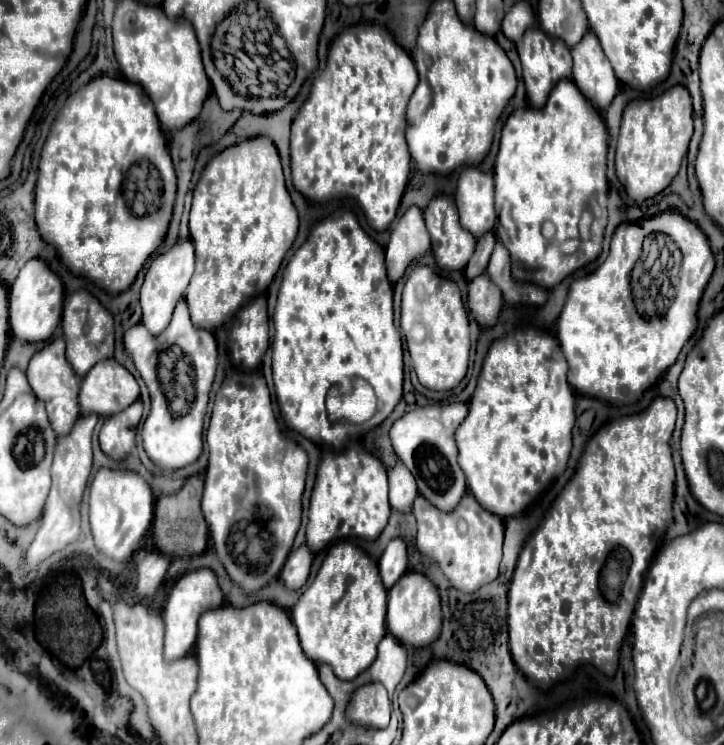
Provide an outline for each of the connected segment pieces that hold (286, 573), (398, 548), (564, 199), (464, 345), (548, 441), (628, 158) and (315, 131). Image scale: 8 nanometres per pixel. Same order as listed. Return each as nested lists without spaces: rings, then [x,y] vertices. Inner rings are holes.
[[[302,544],[296,550],[292,550],[288,560],[286,560],[286,564],[284,564],[284,568],[282,568],[282,572],[280,572],[280,580],[288,588],[298,590],[308,580],[312,558],[314,558],[314,554],[306,544]]]
[[[394,538],[388,542],[384,554],[378,560],[378,568],[386,588],[392,588],[392,584],[396,584],[396,580],[408,570],[406,544],[402,538]]]
[[[568,78],[556,84],[544,108],[526,106],[516,108],[508,114],[502,126],[500,150],[494,164],[494,180],[498,222],[502,224],[512,242],[512,276],[516,276],[516,280],[526,280],[544,288],[552,288],[562,282],[562,278],[570,272],[598,258],[598,254],[602,252],[602,232],[608,224],[609,191],[613,188],[606,180],[606,150],[608,132],[600,112],[592,108],[592,102]],[[583,214],[603,214],[603,220],[594,216],[592,240],[588,240],[588,244],[583,241],[590,232],[588,220],[583,223]]]
[[[414,264],[402,292],[400,330],[422,386],[430,390],[452,390],[468,370],[470,322],[456,282],[438,276],[426,264]]]
[[[516,328],[514,332],[494,340],[484,358],[478,386],[468,402],[468,416],[456,428],[456,446],[460,450],[458,462],[466,474],[468,490],[500,518],[520,514],[550,480],[566,470],[572,450],[574,426],[574,394],[566,382],[568,364],[560,352],[560,344],[544,330]]]
[[[676,84],[658,98],[644,102],[632,100],[624,108],[616,146],[616,176],[628,196],[636,202],[662,192],[678,174],[680,162],[688,152],[692,138],[692,98],[686,86]]]
[[[354,24],[344,28],[330,44],[326,70],[322,78],[312,84],[310,96],[302,104],[292,122],[290,156],[292,180],[298,192],[312,202],[322,202],[336,194],[354,196],[370,226],[378,232],[388,228],[394,220],[400,198],[410,176],[410,152],[406,144],[406,108],[416,90],[416,66],[410,54],[394,40],[394,36],[380,24]]]

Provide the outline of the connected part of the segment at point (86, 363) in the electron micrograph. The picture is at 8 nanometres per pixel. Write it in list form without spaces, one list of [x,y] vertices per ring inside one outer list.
[[[76,290],[66,296],[62,330],[66,340],[66,358],[78,376],[84,376],[84,372],[88,372],[96,360],[110,358],[114,354],[114,318],[100,304],[100,300],[86,290]]]

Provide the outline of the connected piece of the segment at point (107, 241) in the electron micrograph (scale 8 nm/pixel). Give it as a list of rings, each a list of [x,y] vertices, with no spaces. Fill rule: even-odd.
[[[110,76],[92,78],[86,86],[80,86],[74,94],[68,96],[56,120],[50,126],[50,134],[44,142],[40,154],[40,172],[36,182],[36,224],[40,234],[48,244],[52,244],[62,262],[76,276],[86,276],[94,280],[100,288],[110,294],[126,290],[146,258],[160,246],[166,236],[168,222],[172,218],[172,206],[176,196],[176,174],[166,150],[166,140],[156,120],[152,100],[142,86],[128,80],[118,80]],[[140,158],[150,160],[162,178],[162,206],[148,216],[134,216],[134,212],[124,206],[122,182],[126,170]]]

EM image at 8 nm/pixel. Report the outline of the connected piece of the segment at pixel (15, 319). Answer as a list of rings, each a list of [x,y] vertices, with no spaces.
[[[42,258],[28,260],[14,284],[10,286],[10,330],[16,338],[28,342],[42,342],[48,340],[62,316],[62,302],[64,302],[64,286],[58,274],[50,270],[50,266]]]

